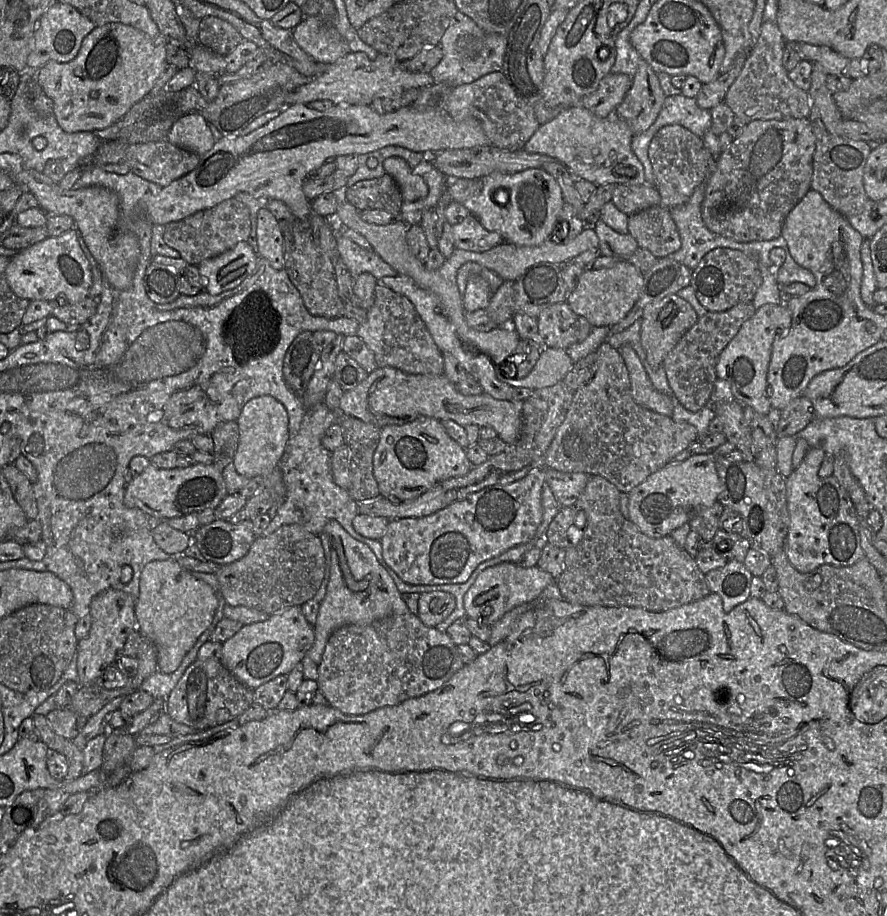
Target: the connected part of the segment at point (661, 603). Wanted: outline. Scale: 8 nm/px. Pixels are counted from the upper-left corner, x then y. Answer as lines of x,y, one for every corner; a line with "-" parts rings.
590,475
574,506
584,514
585,520
580,526
582,538
576,545
566,549
563,572
556,579
564,599
583,606
628,606
664,612
702,599
710,593
705,575
698,568
695,559
683,547
679,547
671,536
648,537
622,515
620,491
604,477

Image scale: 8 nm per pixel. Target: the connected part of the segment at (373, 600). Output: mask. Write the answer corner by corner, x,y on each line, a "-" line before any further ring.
336,520
328,521
322,532
327,535
329,541
330,578
314,625
315,640
305,656
317,665
322,660
329,637
340,627
368,625
390,615
410,612
394,581
366,544
355,540

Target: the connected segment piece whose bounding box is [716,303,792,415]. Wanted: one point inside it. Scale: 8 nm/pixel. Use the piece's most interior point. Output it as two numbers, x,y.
744,362

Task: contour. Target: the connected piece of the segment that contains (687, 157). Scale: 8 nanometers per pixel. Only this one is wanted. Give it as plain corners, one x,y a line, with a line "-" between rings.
679,124
662,127
652,138
648,155
655,176
653,186
661,196
659,206
665,208
686,203
695,188
711,175
712,155
703,139

